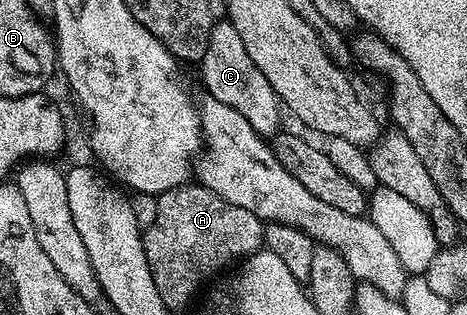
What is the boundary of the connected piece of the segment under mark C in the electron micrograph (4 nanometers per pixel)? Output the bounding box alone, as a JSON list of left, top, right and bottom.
[202,20,283,136]

